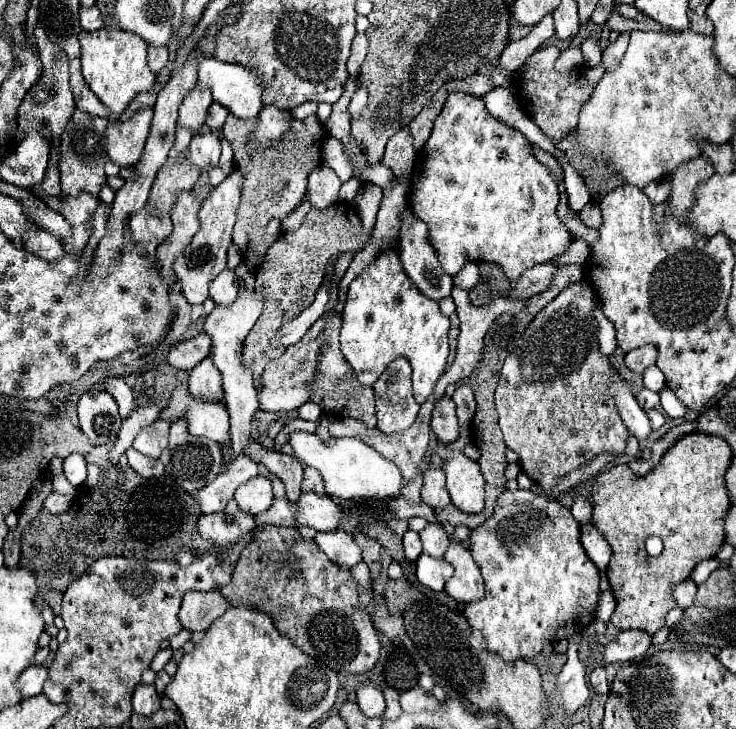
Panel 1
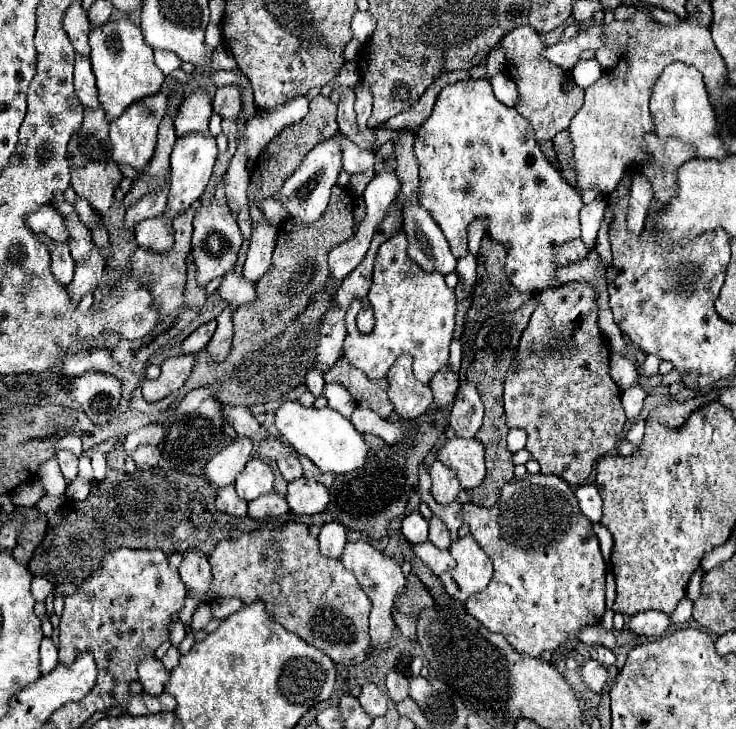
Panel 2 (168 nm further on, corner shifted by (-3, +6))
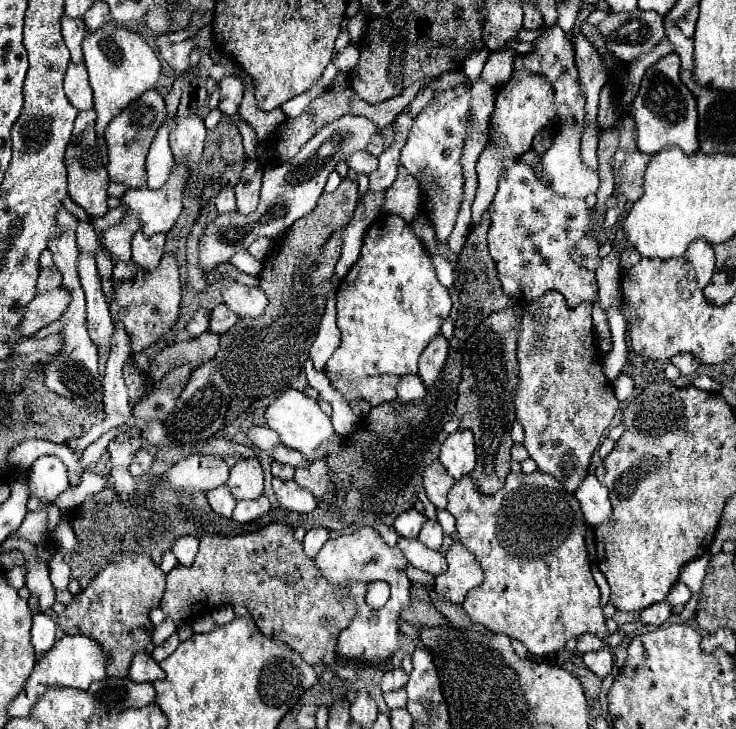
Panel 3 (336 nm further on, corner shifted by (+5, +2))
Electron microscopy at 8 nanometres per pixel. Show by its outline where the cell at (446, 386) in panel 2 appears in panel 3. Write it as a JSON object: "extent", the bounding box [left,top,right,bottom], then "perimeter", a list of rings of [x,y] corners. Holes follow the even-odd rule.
{"extent":[419,334,449,388],"perimeter":[[[437,334],[423,350],[419,358],[419,376],[427,388],[437,380],[439,372],[443,370],[445,360],[447,360],[447,348],[449,348],[447,338],[443,334]]]}

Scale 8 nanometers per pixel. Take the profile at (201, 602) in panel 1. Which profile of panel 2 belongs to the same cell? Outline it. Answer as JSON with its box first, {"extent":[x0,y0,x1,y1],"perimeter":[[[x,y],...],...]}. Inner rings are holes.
{"extent":[179,550,211,602],"perimeter":[[[195,550],[183,554],[183,564],[179,566],[179,576],[187,588],[187,592],[197,602],[207,602],[207,592],[211,588],[211,566],[205,556]]]}

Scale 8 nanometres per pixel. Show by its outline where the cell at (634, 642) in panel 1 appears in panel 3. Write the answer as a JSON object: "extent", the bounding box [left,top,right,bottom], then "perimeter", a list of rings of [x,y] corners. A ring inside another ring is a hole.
{"extent":[641,600,671,626],"perimeter":[[[661,600],[659,604],[651,604],[649,608],[645,608],[641,612],[641,622],[645,624],[655,624],[655,626],[661,626],[671,614],[671,606],[667,600]]]}

